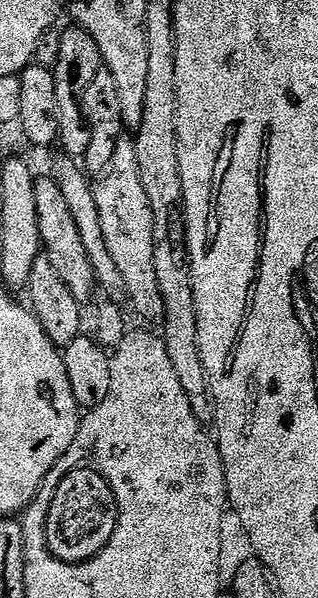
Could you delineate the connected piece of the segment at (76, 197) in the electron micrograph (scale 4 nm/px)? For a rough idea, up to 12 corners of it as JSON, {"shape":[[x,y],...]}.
{"shape":[[75,158],[55,160],[52,176],[64,194],[107,302],[125,306],[91,178]]}

